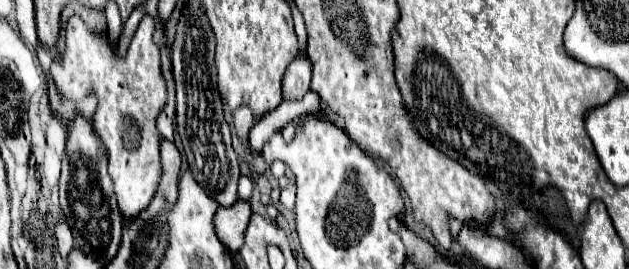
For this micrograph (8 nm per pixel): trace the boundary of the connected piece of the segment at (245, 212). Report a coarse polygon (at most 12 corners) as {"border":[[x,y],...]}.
{"border":[[237,199],[219,207],[215,233],[235,253],[243,245],[243,229],[251,203]]}

